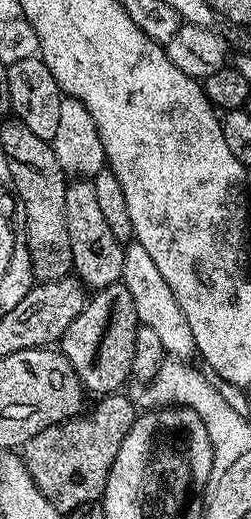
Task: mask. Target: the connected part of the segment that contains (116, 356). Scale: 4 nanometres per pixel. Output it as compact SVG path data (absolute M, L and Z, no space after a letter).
M126 287L103 288L95 296L95 300L87 299L85 310L68 326L60 339L60 350L73 366L83 389L96 394L117 393L132 375L130 363L140 323Z

